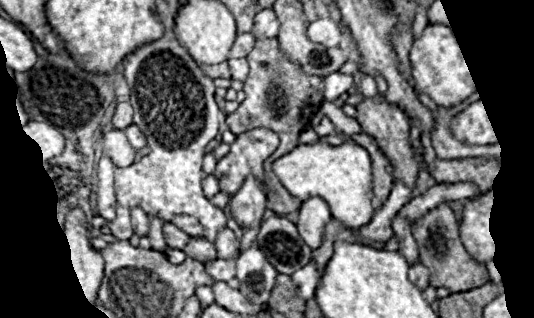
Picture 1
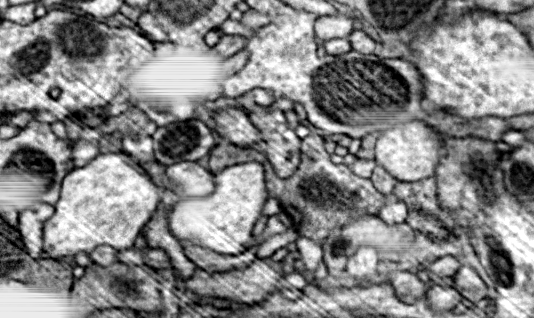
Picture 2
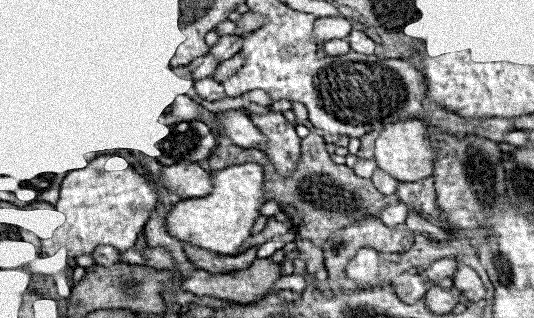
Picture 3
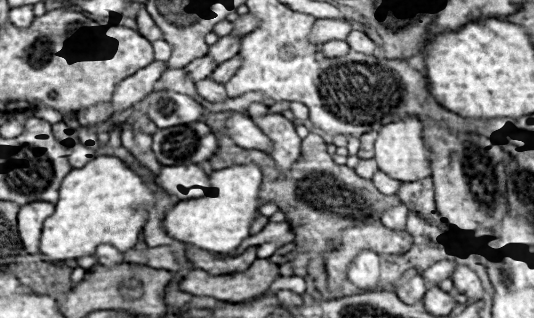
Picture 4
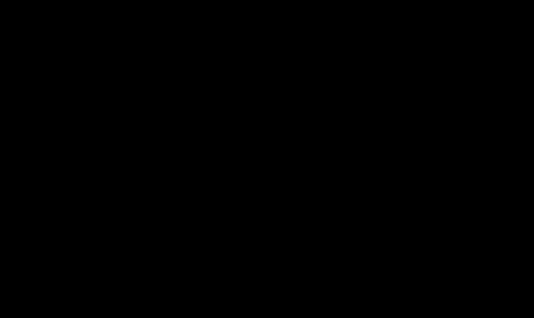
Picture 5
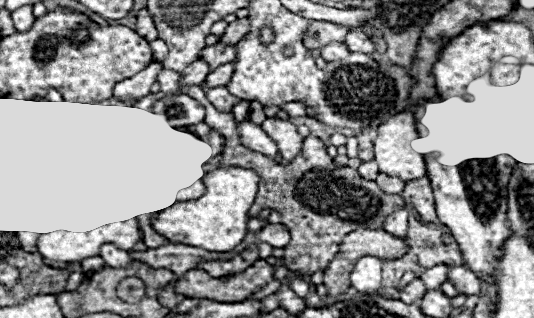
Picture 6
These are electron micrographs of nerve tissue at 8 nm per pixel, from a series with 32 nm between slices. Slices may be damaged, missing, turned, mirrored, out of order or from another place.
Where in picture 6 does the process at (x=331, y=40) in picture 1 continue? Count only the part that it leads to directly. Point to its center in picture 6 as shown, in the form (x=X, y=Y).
(x=366, y=276)

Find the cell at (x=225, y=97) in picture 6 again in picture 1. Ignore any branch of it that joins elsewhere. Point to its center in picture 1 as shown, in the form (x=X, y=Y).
(x=227, y=247)

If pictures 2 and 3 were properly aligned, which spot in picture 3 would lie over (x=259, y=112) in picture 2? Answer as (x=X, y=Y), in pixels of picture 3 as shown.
(x=259, y=112)

